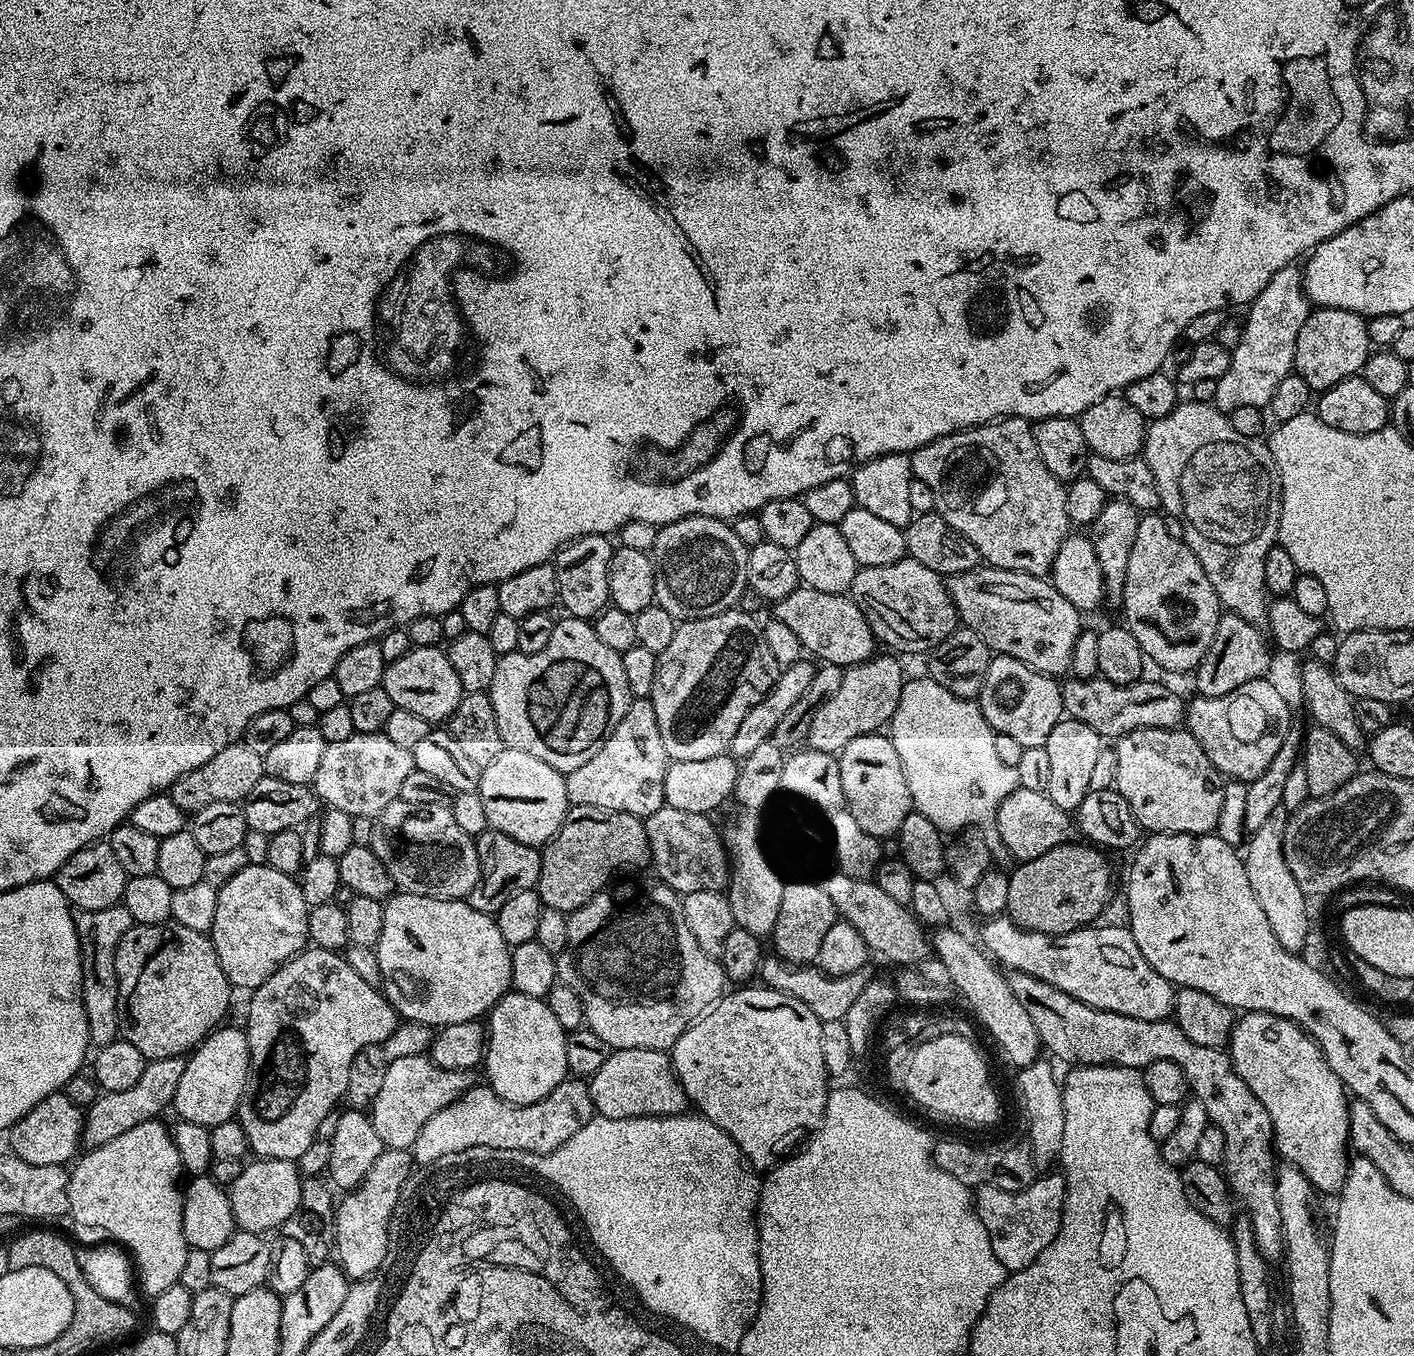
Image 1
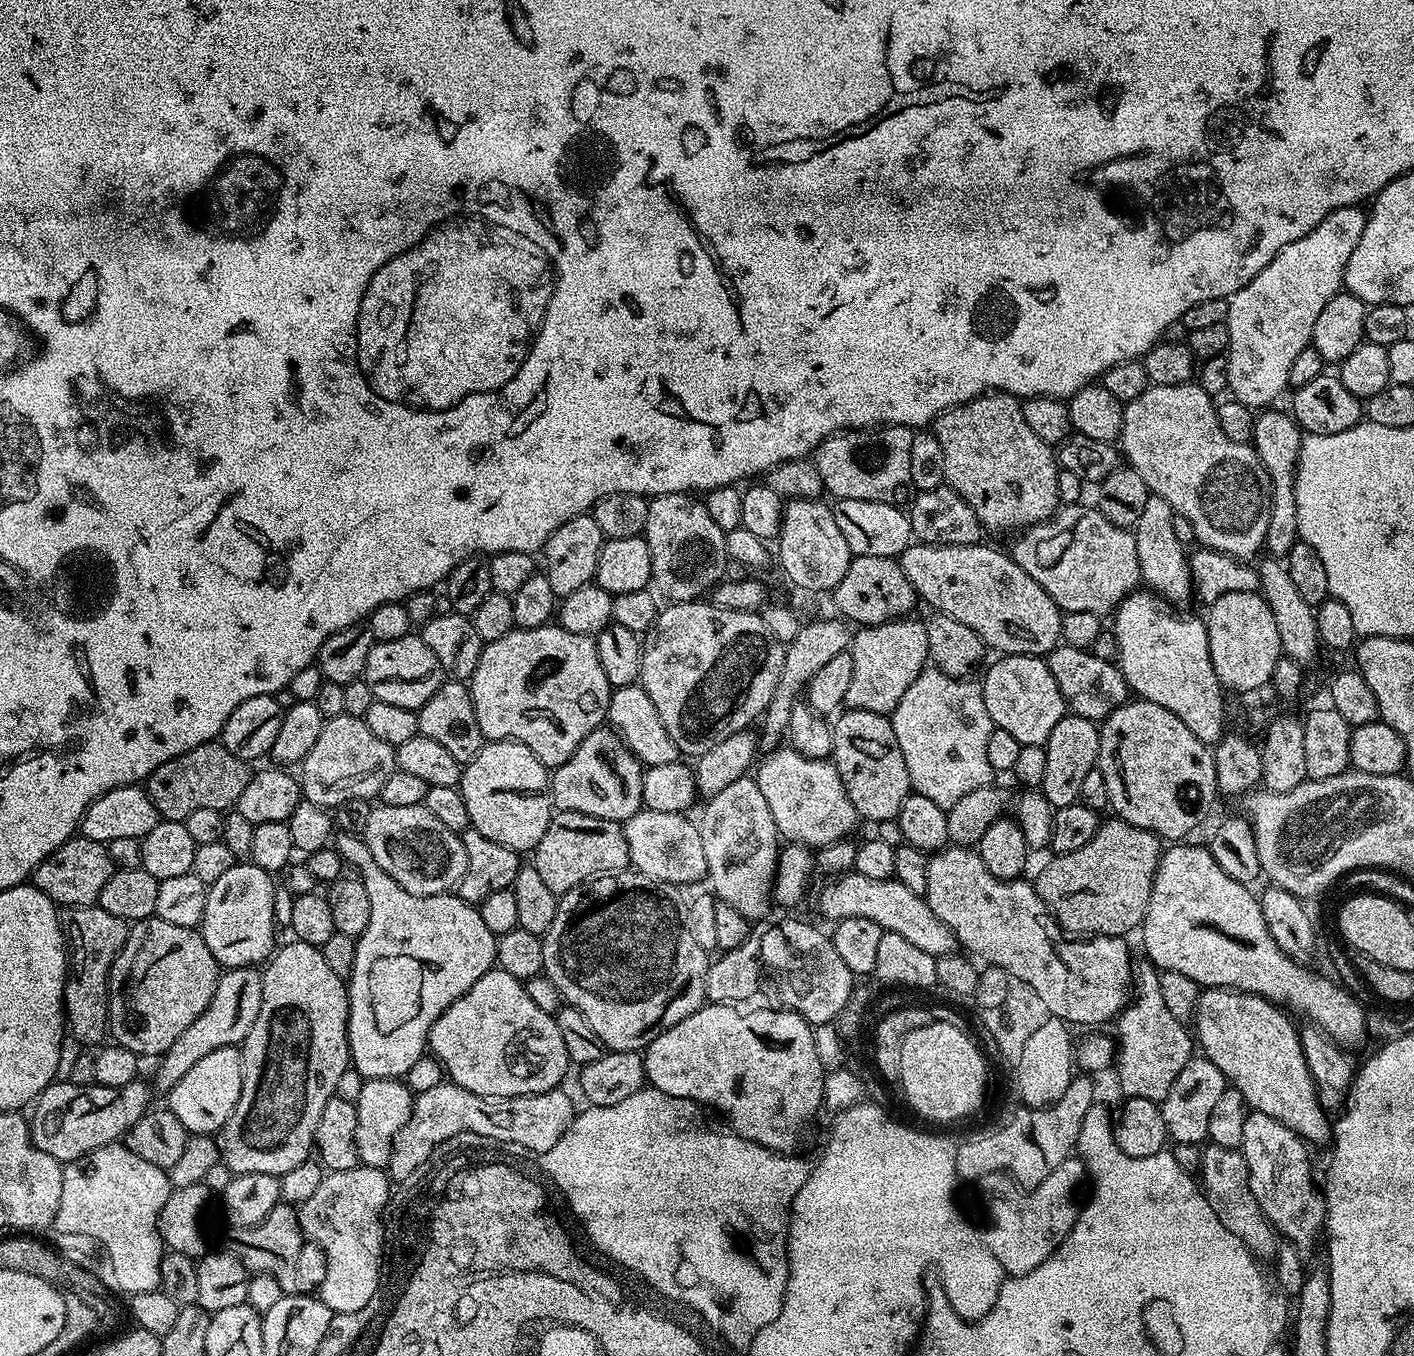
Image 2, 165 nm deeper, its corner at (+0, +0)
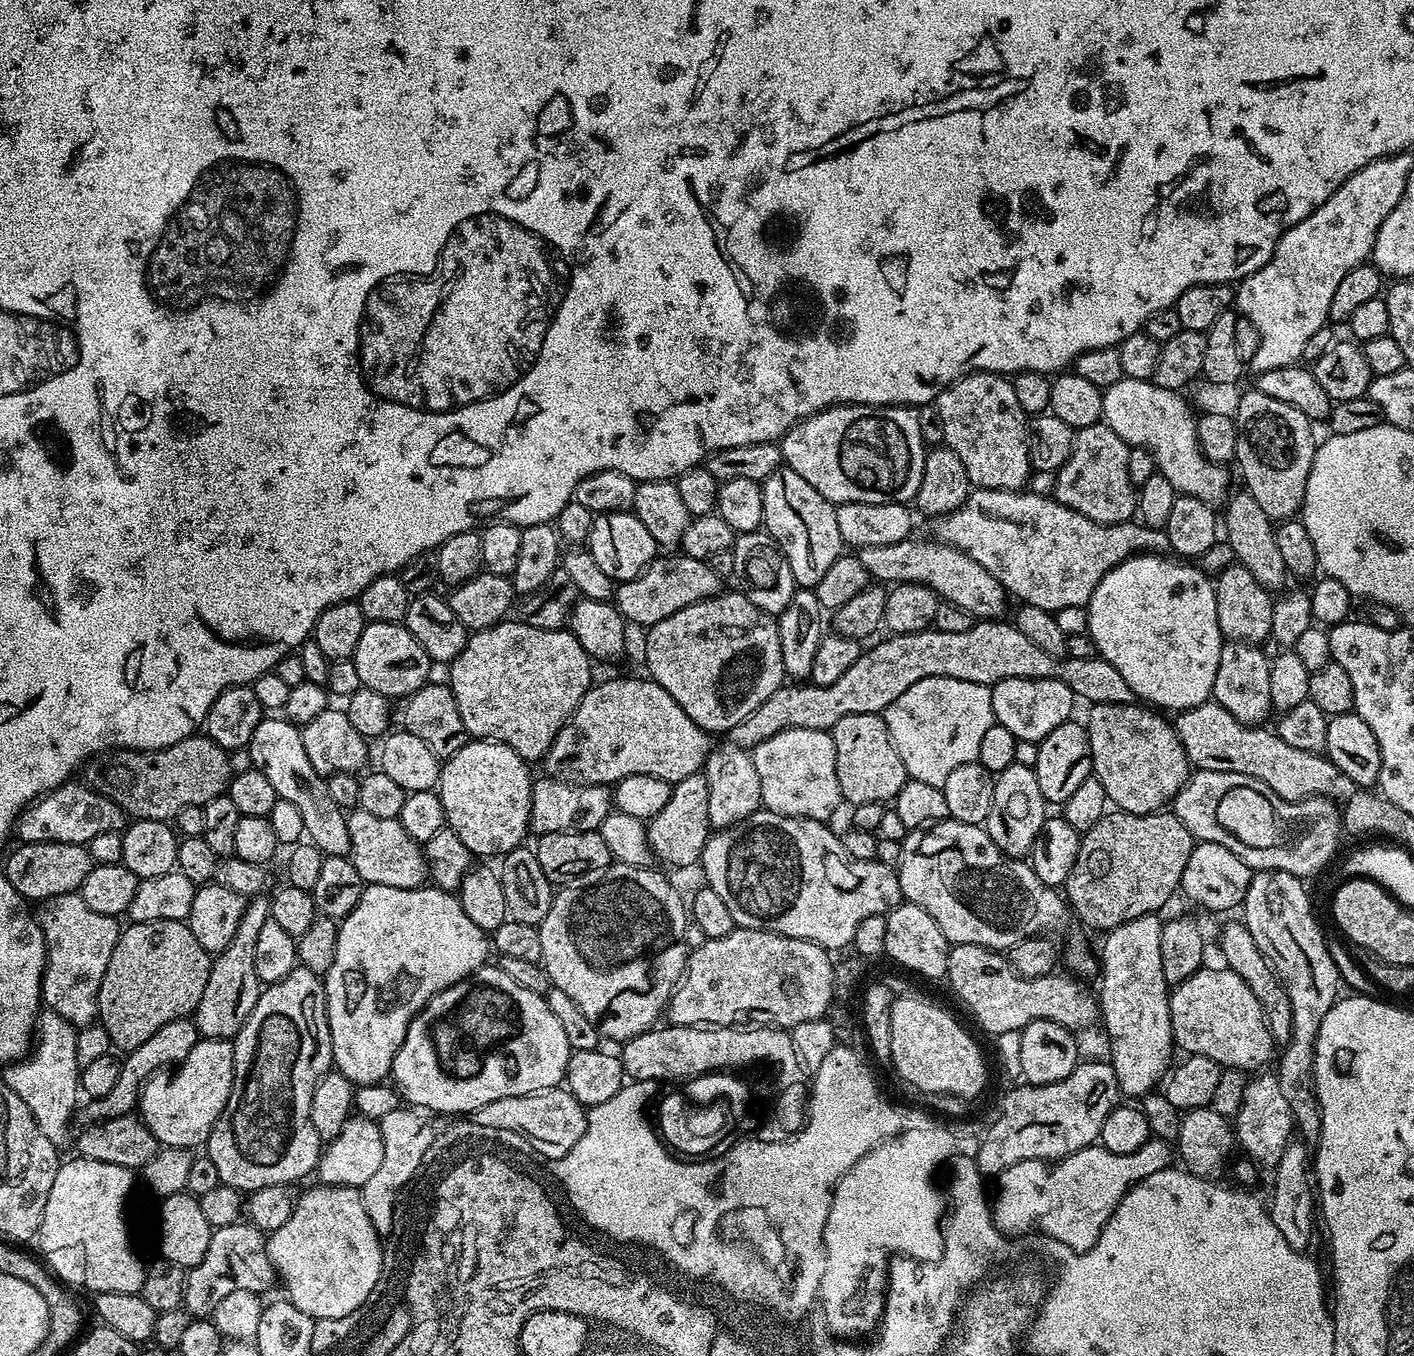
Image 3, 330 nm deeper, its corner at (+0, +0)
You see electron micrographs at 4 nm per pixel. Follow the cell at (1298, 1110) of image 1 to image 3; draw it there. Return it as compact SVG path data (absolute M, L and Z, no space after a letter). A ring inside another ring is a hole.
M1205 966L1196 972L1186 982L1175 985L1171 989L1168 1005L1170 1006L1170 1022L1172 1023L1172 1039L1181 1053L1190 1056L1205 1056L1219 1064L1221 1069L1236 1068L1245 1074L1256 1074L1265 1067L1268 1059L1273 1059L1272 1047L1274 1041L1268 1023L1264 1021L1264 1008L1254 998L1250 986L1238 978L1227 966L1211 968Z

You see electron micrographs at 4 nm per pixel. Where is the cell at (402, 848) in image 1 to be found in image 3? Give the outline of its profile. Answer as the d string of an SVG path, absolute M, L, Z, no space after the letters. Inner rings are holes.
M359 810L349 811L347 817L350 830L348 856L365 885L418 888L429 879L428 859L424 857L423 847L402 830L399 819L377 818Z

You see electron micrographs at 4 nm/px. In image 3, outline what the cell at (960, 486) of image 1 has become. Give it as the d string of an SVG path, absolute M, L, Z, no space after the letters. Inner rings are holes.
M973 370L961 380L949 384L943 394L936 397L934 405L942 416L943 443L962 458L962 466L966 466L971 484L976 488L1019 492L1029 483L1034 469L1028 457L1026 413L1022 406L1018 406L1018 394L1014 394L1014 386L1007 375Z

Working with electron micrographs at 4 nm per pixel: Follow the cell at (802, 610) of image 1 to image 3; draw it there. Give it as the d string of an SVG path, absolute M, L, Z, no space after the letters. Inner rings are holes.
M660 554L653 559L645 572L639 573L632 580L617 583L614 588L616 609L624 615L629 625L644 624L651 626L670 618L678 610L691 604L708 600L720 595L722 577L710 570L707 560L690 558L683 554Z

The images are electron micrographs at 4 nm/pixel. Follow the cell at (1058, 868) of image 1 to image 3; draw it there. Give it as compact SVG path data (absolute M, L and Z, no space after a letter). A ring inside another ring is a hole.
M1109 810L1095 826L1090 826L1090 830L1080 837L1074 870L1070 870L1068 881L1062 886L1067 907L1076 911L1077 918L1086 927L1104 928L1103 930L1117 928L1122 926L1122 922L1130 922L1134 918L1159 913L1159 908L1172 895L1177 895L1182 870L1186 870L1186 862L1190 862L1193 847L1194 837L1190 830L1186 830L1186 826L1182 826L1175 811L1161 810L1143 816Z

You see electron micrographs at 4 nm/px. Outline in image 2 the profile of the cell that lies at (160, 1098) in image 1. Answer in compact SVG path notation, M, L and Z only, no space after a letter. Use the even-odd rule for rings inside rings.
M255 967L232 968L221 973L210 1005L206 1006L206 1010L198 1018L194 1018L194 1023L184 1033L178 1034L174 1046L170 1046L170 1050L166 1050L163 1056L159 1057L157 1064L160 1065L156 1068L156 1084L154 1080L157 1093L171 1092L174 1086L178 1086L178 1082L182 1082L184 1075L200 1059L206 1058L211 1051L235 1047L243 1043L253 1028L258 1010L261 1009L262 980L263 975Z

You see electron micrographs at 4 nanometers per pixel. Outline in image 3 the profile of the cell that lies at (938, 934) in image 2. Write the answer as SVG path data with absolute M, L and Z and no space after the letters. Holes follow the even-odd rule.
M759 810L729 828L709 835L699 865L704 871L707 887L712 888L730 910L735 927L777 932L835 950L853 943L853 936L864 919L885 915L902 903L897 869L881 864L877 859L850 858L843 839L835 836L828 827L822 820L803 820Z

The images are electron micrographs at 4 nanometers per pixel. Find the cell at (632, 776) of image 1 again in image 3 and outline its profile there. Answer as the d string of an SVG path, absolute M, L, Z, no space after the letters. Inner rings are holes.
M547 774L533 779L529 829L537 837L555 832L594 832L614 810L612 792L603 784L569 782Z

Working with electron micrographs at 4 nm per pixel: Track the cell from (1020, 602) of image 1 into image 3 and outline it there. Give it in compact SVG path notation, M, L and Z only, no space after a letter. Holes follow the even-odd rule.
M909 538L894 542L890 546L866 546L859 549L858 555L862 566L866 566L873 581L893 584L925 584L932 588L941 601L954 604L969 612L973 618L981 620L998 620L1005 614L1004 607L1010 603L1010 597L1003 586L983 566L978 566L962 550L941 544L935 539L916 540Z

